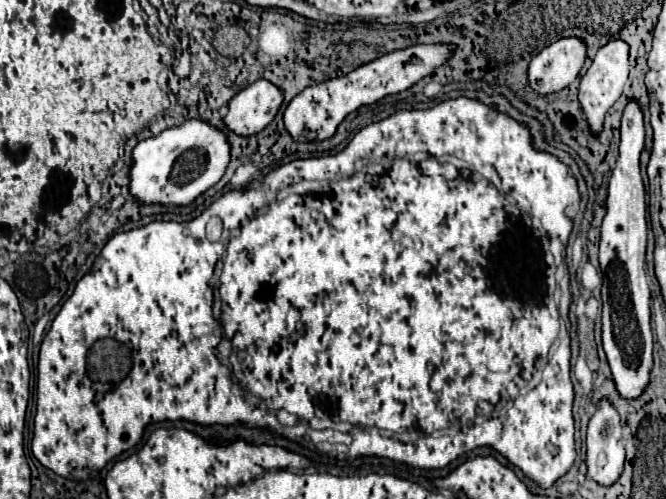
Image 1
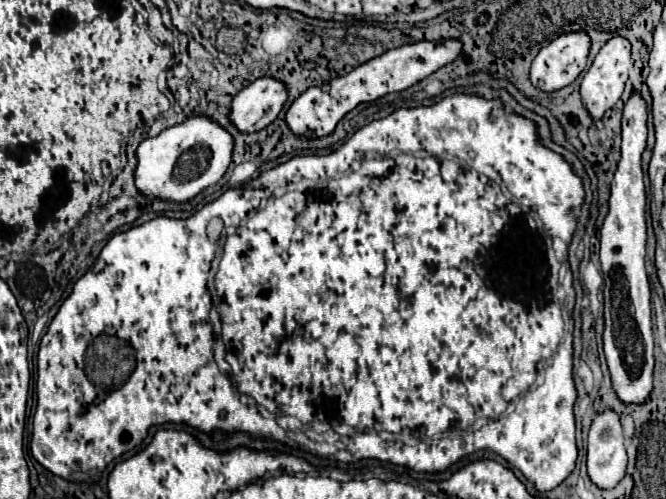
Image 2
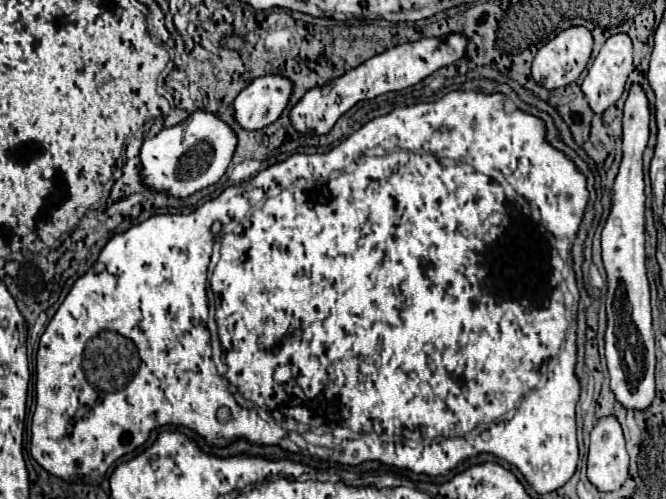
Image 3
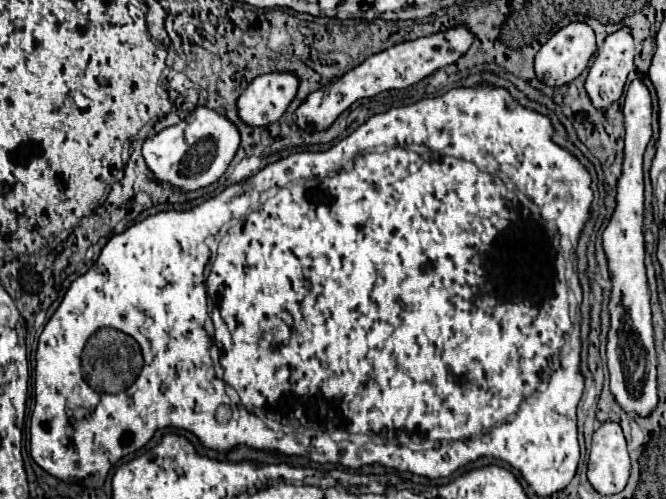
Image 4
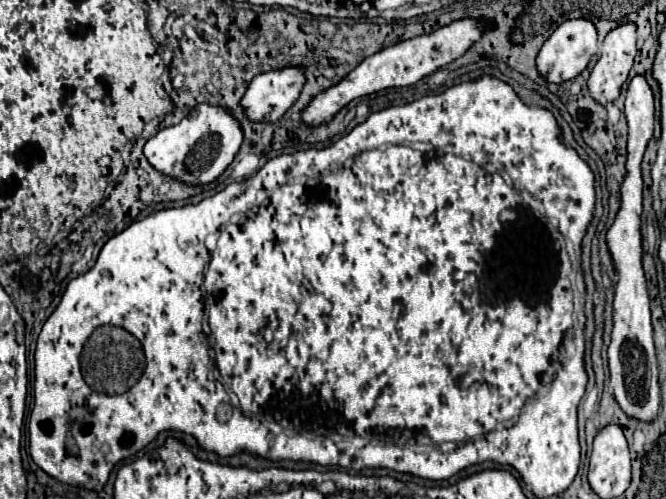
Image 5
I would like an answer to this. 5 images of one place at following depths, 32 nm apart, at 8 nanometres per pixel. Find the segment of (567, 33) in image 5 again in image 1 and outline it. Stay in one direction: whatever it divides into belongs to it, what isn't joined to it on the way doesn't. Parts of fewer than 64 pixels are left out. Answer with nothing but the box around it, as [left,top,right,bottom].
[528,38,586,94]

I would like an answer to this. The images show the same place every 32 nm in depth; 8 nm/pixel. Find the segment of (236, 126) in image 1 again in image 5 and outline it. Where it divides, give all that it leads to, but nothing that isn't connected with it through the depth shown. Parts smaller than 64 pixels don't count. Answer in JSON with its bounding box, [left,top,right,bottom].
[240,68,304,122]

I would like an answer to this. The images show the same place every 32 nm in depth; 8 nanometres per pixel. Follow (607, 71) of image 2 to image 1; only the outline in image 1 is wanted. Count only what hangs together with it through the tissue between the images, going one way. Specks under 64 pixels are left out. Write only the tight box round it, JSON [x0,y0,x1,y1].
[578,40,628,136]

